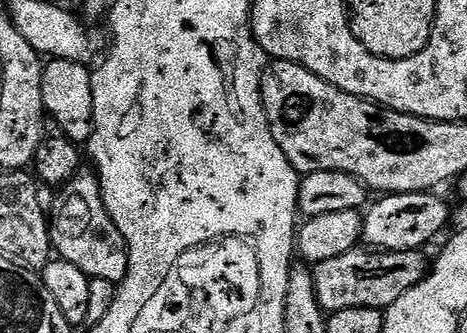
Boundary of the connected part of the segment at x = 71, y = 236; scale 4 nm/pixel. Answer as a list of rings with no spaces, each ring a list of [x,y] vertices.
[[[83,170],[58,189],[55,205],[49,208],[51,225],[51,247],[58,259],[73,262],[77,270],[81,270],[92,280],[105,278],[105,282],[118,284],[123,281],[129,266],[127,243],[117,230],[113,218],[105,210],[105,202],[101,198],[99,177],[94,171]]]

